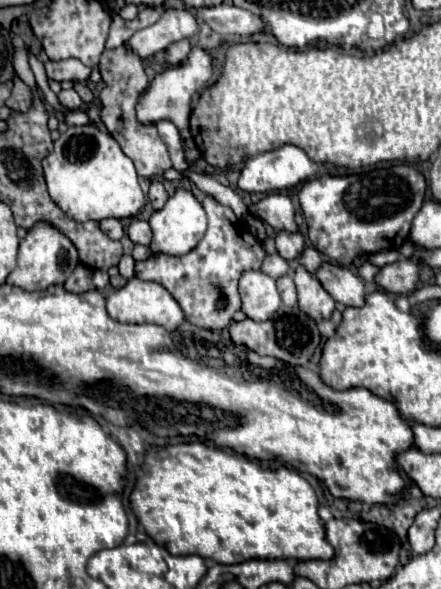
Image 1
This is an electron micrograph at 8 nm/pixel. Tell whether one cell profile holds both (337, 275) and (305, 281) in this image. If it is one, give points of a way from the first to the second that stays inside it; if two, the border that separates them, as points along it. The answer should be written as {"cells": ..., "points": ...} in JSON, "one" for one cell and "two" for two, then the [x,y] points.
{"cells":"two","points":[[315,273],[320,284],[324,286],[328,294],[337,302]]}

